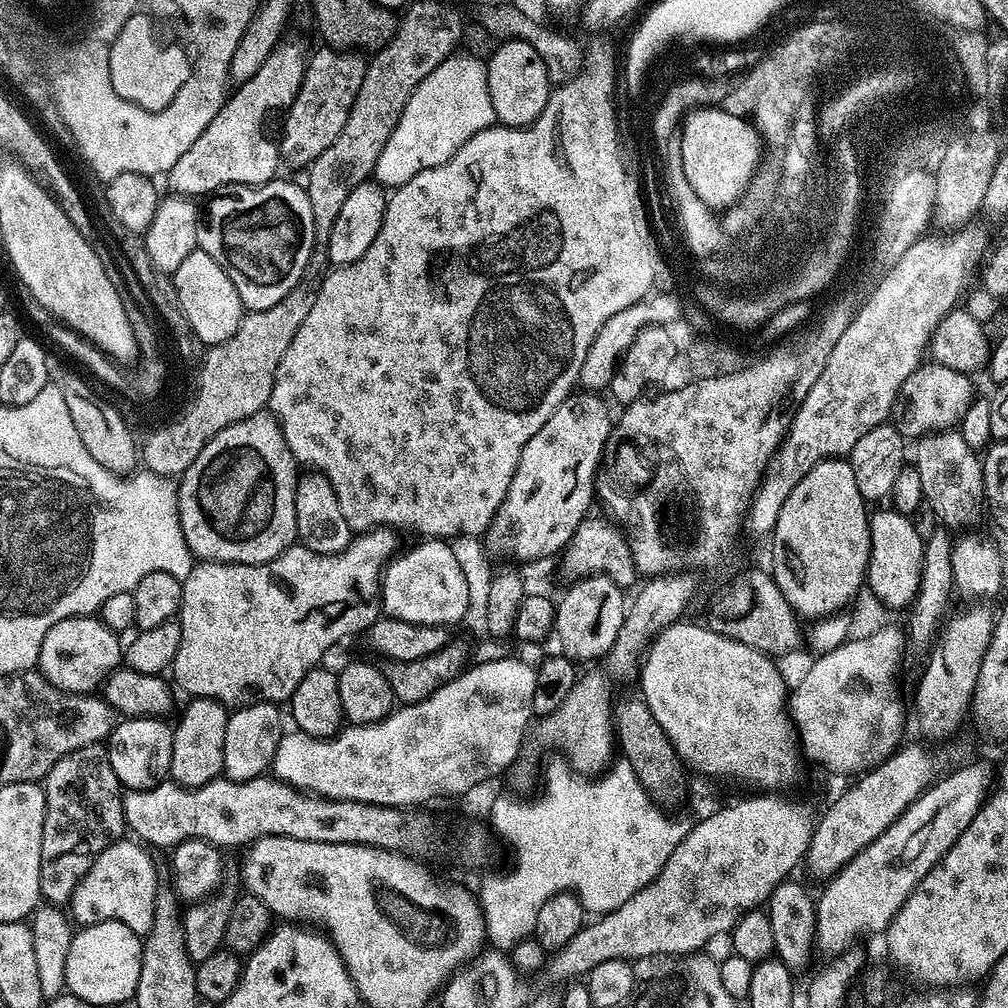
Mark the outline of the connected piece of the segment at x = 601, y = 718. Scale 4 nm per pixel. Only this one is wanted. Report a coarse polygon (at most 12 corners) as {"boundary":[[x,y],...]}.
{"boundary":[[583,673],[536,738],[577,772],[616,752],[611,682]]}

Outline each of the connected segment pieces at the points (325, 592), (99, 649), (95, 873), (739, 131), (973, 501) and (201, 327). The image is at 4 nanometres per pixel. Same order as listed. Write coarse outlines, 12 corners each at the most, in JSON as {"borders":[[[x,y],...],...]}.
{"borders":[[[393,529],[193,563],[179,691],[291,701],[381,615]],[[99,615],[62,618],[42,638],[38,671],[92,694],[122,664]],[[143,843],[95,856],[70,905],[80,926],[154,926],[162,881]],[[713,106],[688,120],[684,167],[724,204],[757,174],[762,137]],[[957,429],[915,444],[924,501],[950,530],[984,514],[977,451]],[[195,248],[171,273],[194,333],[226,342],[246,311],[234,282]]]}

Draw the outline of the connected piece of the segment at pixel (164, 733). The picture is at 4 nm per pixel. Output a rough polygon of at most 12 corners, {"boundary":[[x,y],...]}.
{"boundary":[[130,716],[109,732],[110,766],[125,789],[168,776],[173,730]]}

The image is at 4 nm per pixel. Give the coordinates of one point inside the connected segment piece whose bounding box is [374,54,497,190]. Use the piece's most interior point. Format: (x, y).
(450, 105)

